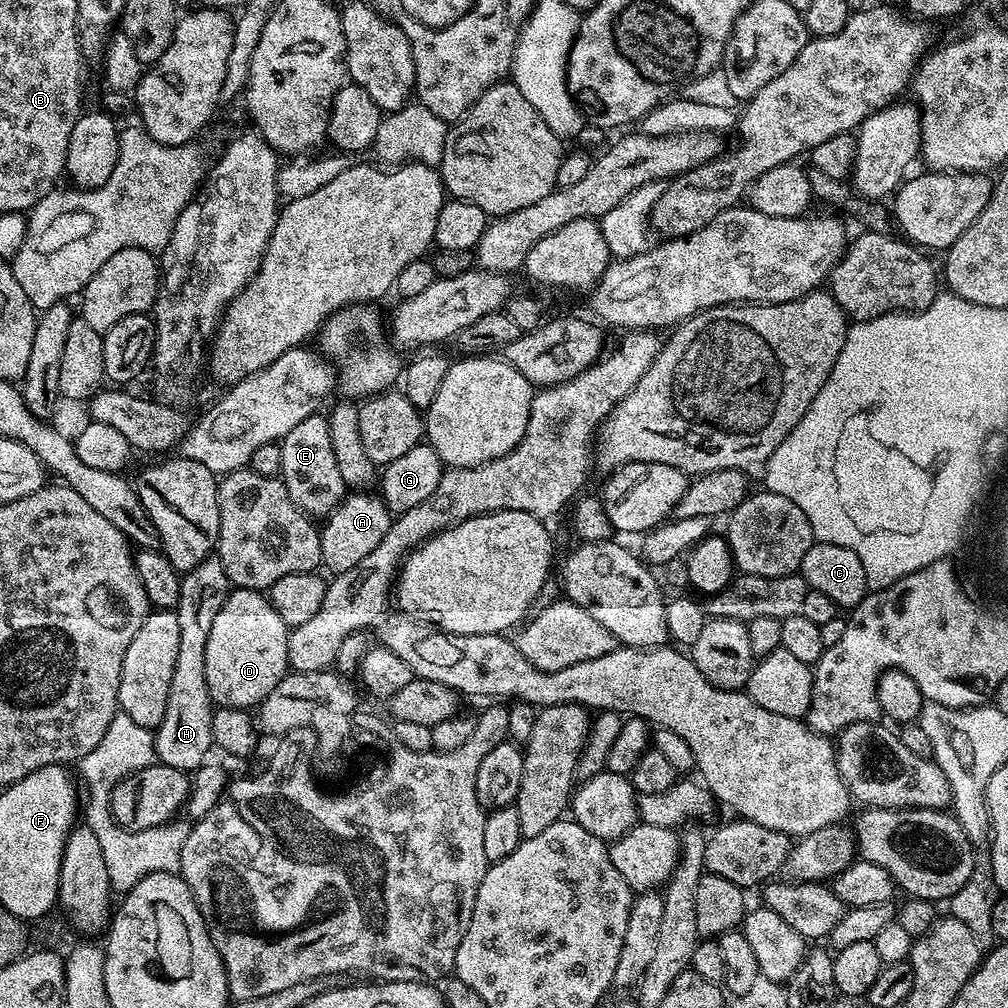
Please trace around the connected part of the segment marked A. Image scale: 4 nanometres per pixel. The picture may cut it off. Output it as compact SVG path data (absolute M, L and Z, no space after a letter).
M356 490L345 495L340 505L323 521L319 529L320 534L320 559L323 567L329 568L329 573L335 574L342 570L351 570L386 538L386 530L390 530L394 519L393 513L388 511L383 499L379 495L373 496L364 490Z

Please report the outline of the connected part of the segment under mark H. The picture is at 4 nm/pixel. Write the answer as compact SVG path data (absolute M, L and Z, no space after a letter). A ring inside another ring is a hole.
M215 554L194 570L180 576L180 593L174 609L178 618L178 658L174 662L174 675L170 678L170 698L166 702L166 714L154 735L159 763L174 766L186 773L200 768L209 759L208 751L213 751L214 748L214 705L206 686L206 641L210 639L214 618L218 618L218 610L222 610L229 591L228 575L220 557Z

